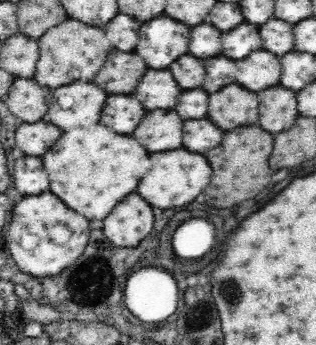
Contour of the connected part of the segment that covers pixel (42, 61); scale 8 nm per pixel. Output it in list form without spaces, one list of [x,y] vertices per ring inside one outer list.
[[[67,19],[65,23],[49,29],[49,33],[45,33],[37,43],[39,43],[41,57],[37,61],[35,79],[39,81],[39,85],[45,85],[45,87],[61,87],[77,79],[85,83],[91,81],[99,73],[107,55],[111,53],[111,41],[103,33],[103,29],[91,27],[73,19]]]

